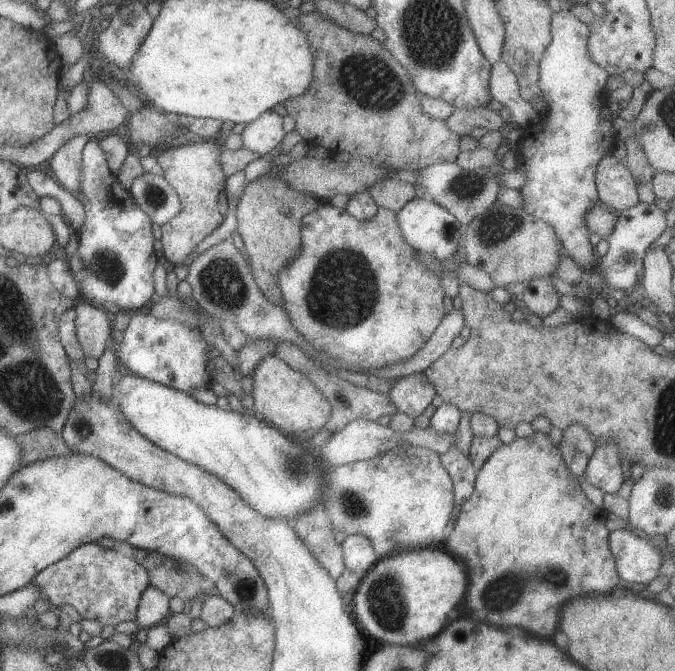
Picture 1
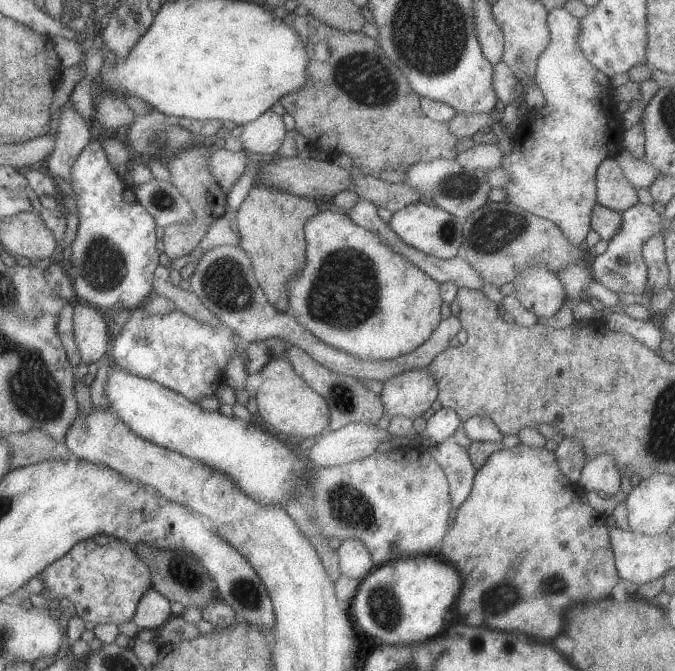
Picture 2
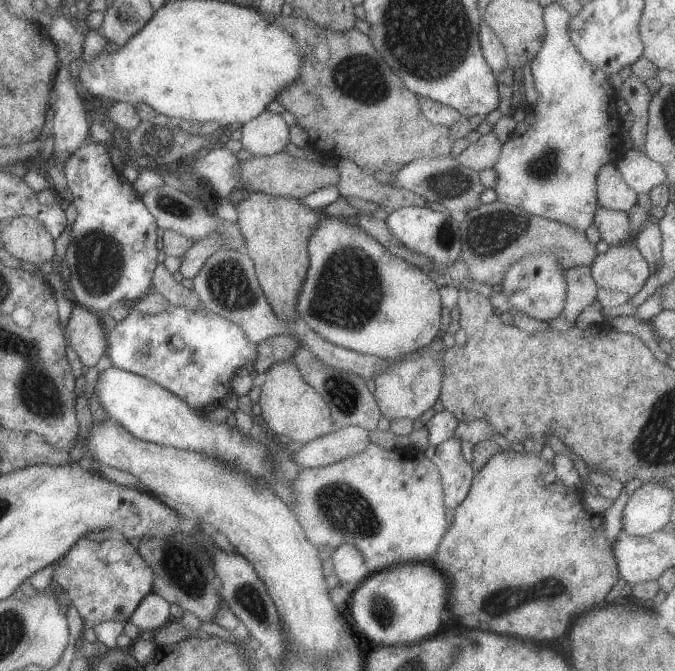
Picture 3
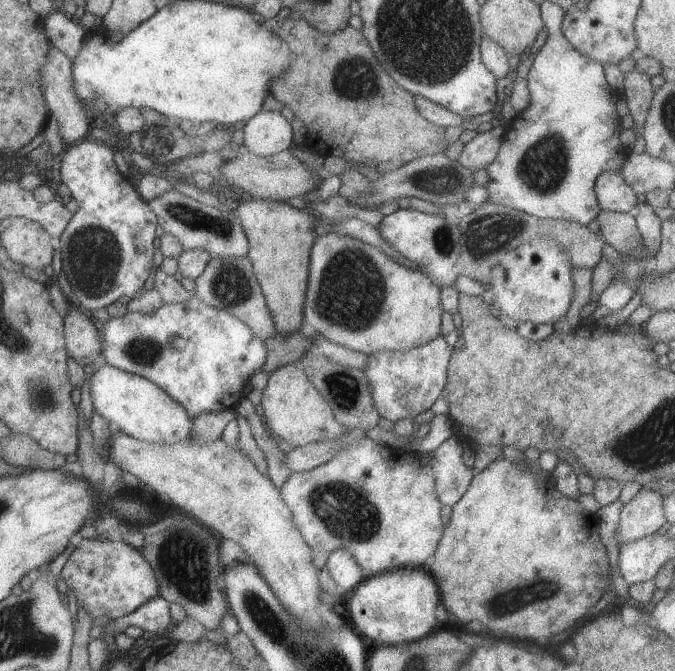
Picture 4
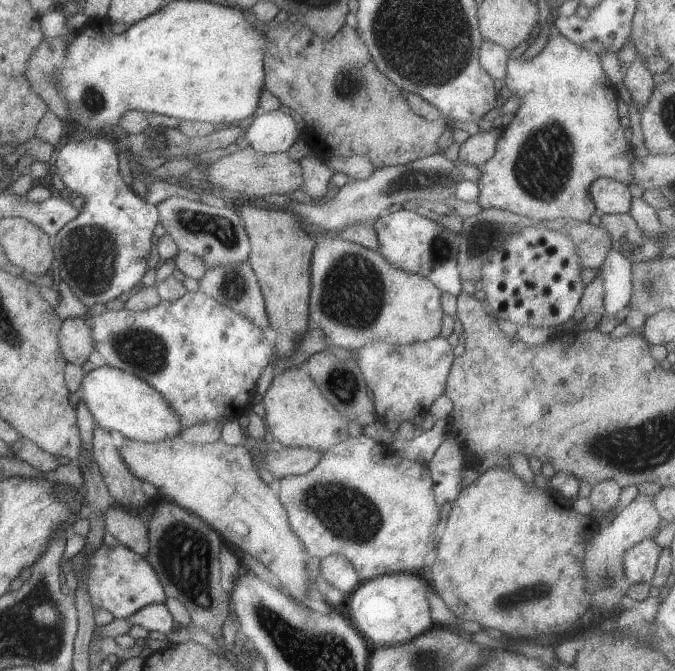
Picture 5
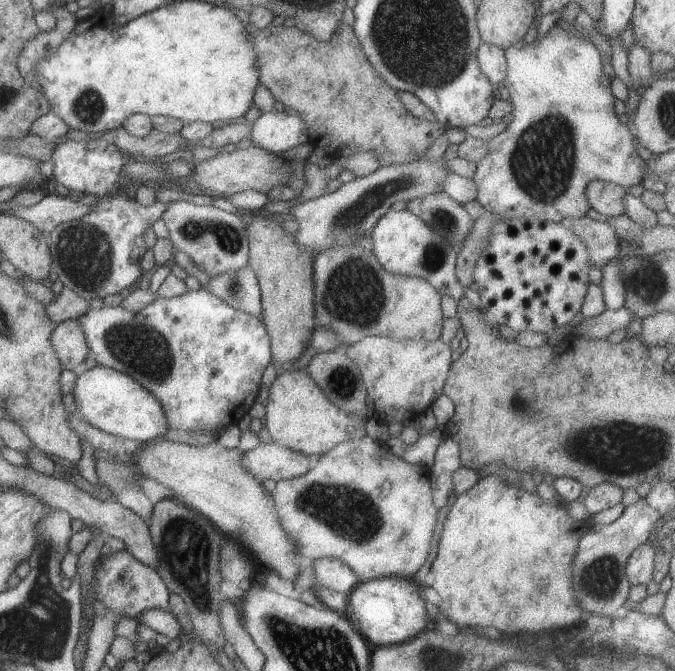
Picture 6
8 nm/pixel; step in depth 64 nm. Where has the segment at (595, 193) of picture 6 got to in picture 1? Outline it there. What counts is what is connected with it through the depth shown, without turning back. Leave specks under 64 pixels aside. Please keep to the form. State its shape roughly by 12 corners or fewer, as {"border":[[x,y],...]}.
{"border":[[613,156],[599,160],[599,202],[621,212],[639,204],[635,178]]}

